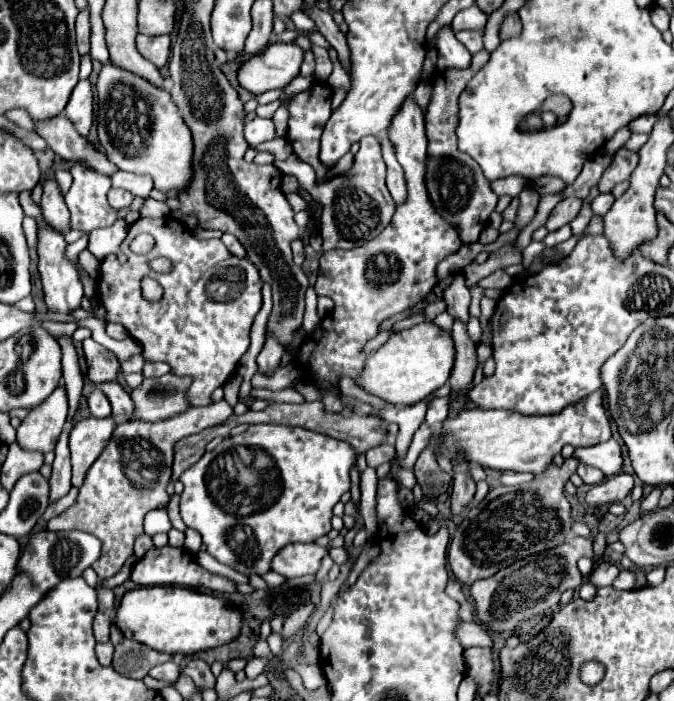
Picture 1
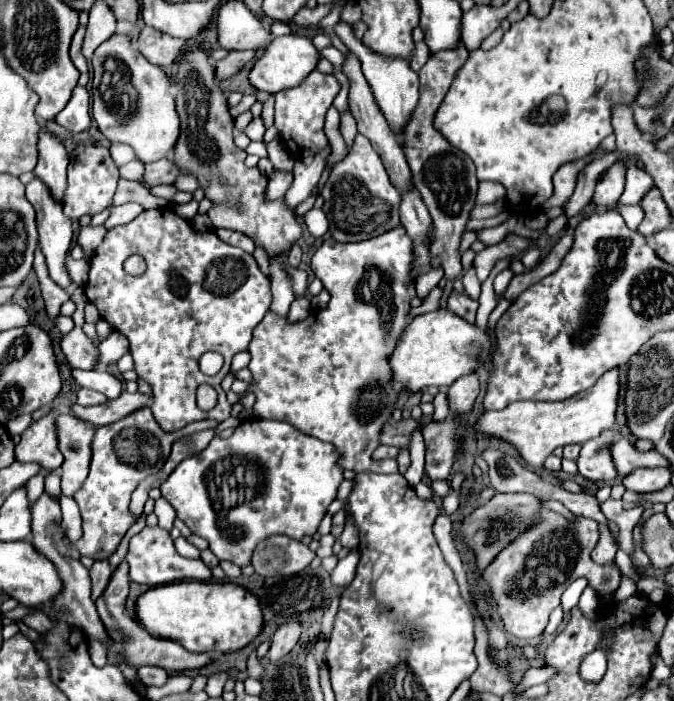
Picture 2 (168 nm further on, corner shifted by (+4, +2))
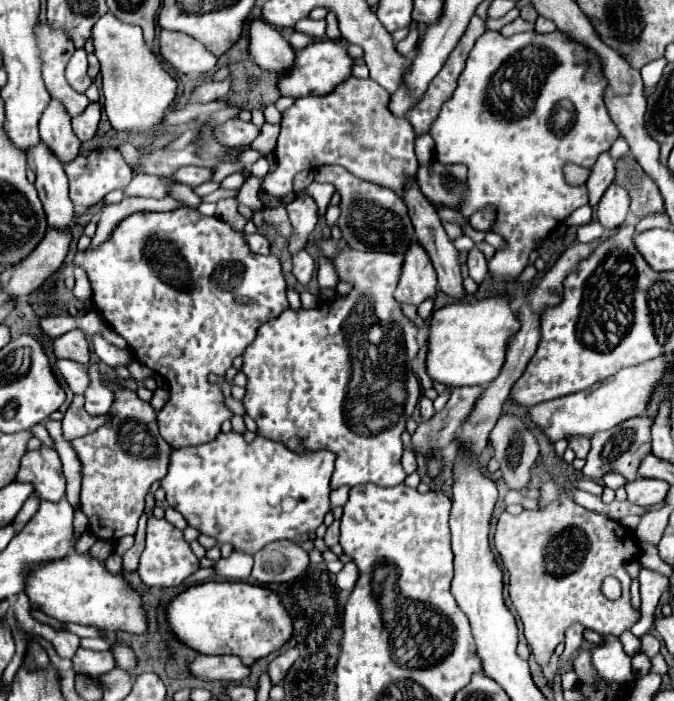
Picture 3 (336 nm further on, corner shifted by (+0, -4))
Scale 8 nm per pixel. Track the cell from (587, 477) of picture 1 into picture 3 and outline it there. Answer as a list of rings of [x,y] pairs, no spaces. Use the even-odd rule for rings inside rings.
[[[645,414],[645,416],[629,418],[623,424],[617,424],[615,428],[609,428],[605,432],[597,432],[591,438],[591,450],[589,450],[583,474],[589,478],[601,478],[603,474],[617,470],[617,472],[623,472],[623,476],[627,476],[629,482],[635,480],[641,460],[647,454],[651,454],[651,426],[653,426],[653,418]]]

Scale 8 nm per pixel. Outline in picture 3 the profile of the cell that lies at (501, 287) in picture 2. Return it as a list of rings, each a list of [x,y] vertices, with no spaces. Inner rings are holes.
[[[489,30],[475,42],[453,96],[441,106],[439,116],[431,124],[429,134],[435,140],[437,160],[441,164],[465,164],[469,168],[463,210],[459,212],[469,218],[483,210],[483,206],[495,208],[497,220],[493,222],[491,232],[497,232],[505,240],[505,246],[491,258],[489,272],[499,282],[517,278],[537,244],[545,240],[557,224],[571,216],[573,210],[587,204],[587,186],[571,186],[565,180],[563,166],[571,162],[591,170],[597,156],[609,150],[619,136],[603,104],[603,84],[607,84],[607,80],[603,80],[603,72],[595,68],[595,54],[587,54],[589,52],[583,46],[571,44],[561,32],[521,32],[505,38],[501,32]]]

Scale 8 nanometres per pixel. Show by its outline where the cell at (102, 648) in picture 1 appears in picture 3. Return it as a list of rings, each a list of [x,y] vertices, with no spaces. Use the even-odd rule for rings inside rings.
[[[79,648],[73,656],[75,674],[101,676],[101,674],[107,674],[109,670],[113,670],[113,668],[115,668],[115,662],[113,662],[111,652],[95,652],[95,650]]]

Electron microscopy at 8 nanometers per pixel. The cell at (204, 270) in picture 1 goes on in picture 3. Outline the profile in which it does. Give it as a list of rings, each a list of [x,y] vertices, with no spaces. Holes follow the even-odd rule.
[[[183,206],[171,212],[135,212],[127,216],[103,244],[77,254],[73,262],[87,272],[95,310],[127,340],[137,360],[153,368],[169,384],[171,398],[157,414],[161,436],[173,448],[213,440],[221,432],[221,424],[231,418],[231,412],[223,404],[219,386],[209,384],[207,374],[215,372],[217,376],[225,376],[233,358],[241,356],[251,344],[257,328],[289,308],[279,258],[251,252],[243,232],[235,232],[215,216],[203,216]],[[235,296],[251,296],[253,302],[249,306],[237,306]]]

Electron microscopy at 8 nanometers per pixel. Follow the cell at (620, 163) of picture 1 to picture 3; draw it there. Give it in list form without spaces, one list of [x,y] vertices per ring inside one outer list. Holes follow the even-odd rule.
[[[611,184],[597,206],[597,218],[599,218],[601,226],[605,230],[617,228],[627,220],[627,214],[629,214],[629,196],[627,196],[625,188]]]

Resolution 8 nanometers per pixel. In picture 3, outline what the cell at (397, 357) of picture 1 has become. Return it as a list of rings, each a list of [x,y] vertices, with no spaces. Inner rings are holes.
[[[497,294],[475,304],[453,302],[433,312],[427,352],[427,372],[433,380],[457,386],[487,386],[493,382],[505,364],[505,350],[509,338],[519,330],[519,318],[511,310],[511,296]]]

